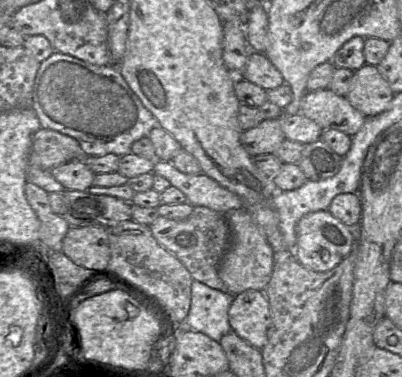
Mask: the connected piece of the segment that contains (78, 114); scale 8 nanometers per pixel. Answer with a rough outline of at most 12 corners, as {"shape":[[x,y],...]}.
{"shape":[[40,63],[41,127],[88,157],[129,154],[156,118],[118,66]]}

